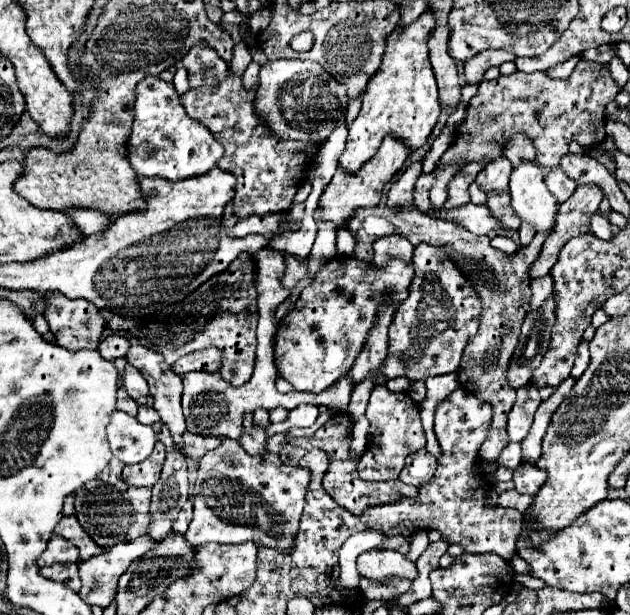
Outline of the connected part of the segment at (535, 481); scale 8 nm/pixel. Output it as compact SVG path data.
M522 463L514 469L514 485L516 485L516 491L520 493L528 493L528 495L536 495L536 491L544 485L544 471L540 471L536 465L528 465L528 463Z

